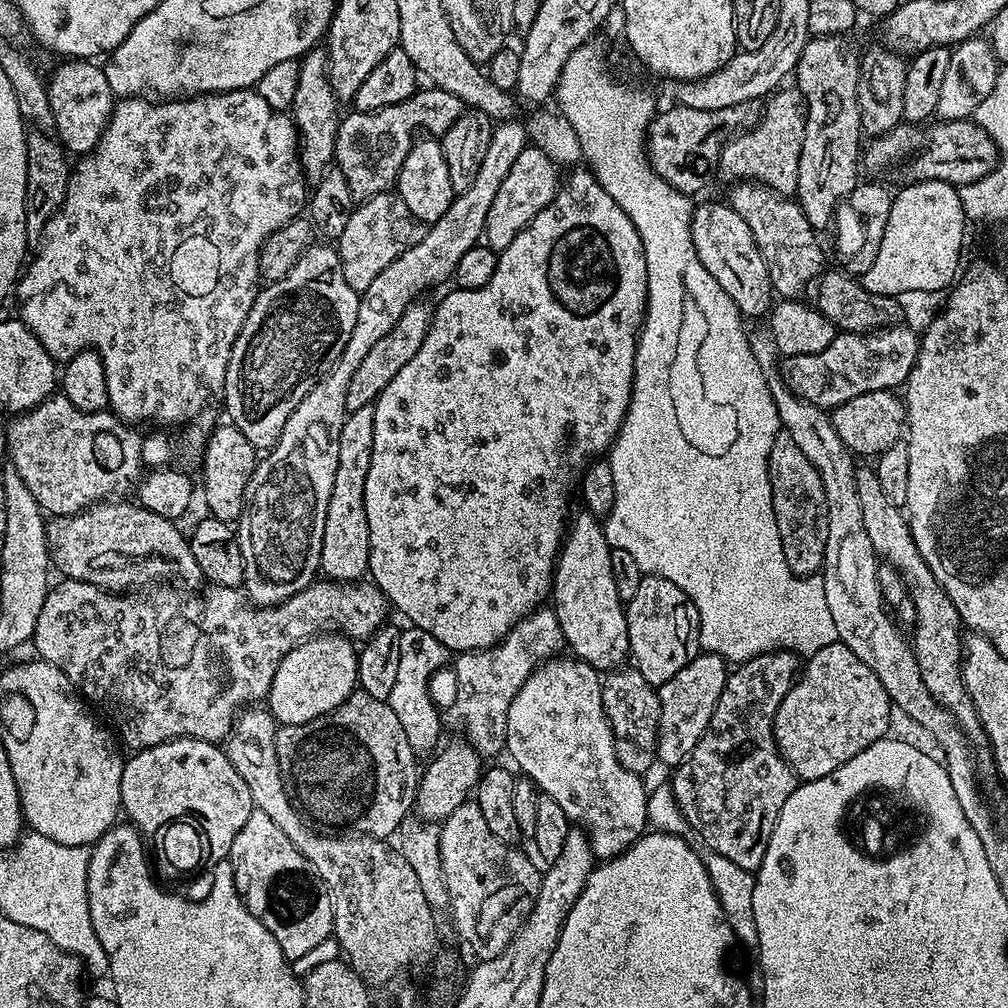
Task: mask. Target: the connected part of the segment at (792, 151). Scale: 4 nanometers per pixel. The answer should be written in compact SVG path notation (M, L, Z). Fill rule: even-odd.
M784 86L767 97L764 106L765 108L762 108L756 123L751 128L741 131L725 144L720 155L718 172L729 176L729 181L765 184L766 187L773 188L780 195L791 197L798 186L798 158L802 154L802 138L806 130L804 96L800 93L799 88Z

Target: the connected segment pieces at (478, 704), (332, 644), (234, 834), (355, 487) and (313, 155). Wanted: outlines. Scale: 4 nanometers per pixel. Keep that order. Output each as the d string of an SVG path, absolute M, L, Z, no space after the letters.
M541 606L519 620L494 646L461 652L456 660L456 716L464 727L463 735L481 758L505 751L506 714L510 702L522 690L535 668L561 655L564 635L551 607Z
M332 630L317 634L290 650L290 654L282 658L268 691L266 708L272 719L277 725L305 724L342 706L342 702L346 702L346 698L358 688L357 655L357 645L347 635Z
M181 738L167 740L153 748L141 748L133 751L131 755L132 757L124 760L120 779L120 807L123 815L129 816L125 817L134 825L137 833L143 834L155 828L160 820L168 820L168 816L176 816L179 812L200 812L208 828L208 840L212 840L212 853L223 861L228 856L230 846L234 846L234 838L238 838L238 830L246 826L246 818L250 818L254 811L250 786L246 786L238 770L234 770L227 751L205 740Z
M371 404L362 406L362 410L354 410L344 417L342 434L338 438L338 470L334 470L334 490L330 494L330 506L326 514L326 530L322 534L322 554L320 555L320 572L332 582L355 582L368 572L368 555L370 554L370 526L366 522L366 474L370 474L370 458L374 450L374 407Z
M323 47L309 48L300 60L298 90L294 93L294 102L290 115L296 123L296 135L300 149L300 167L305 177L315 182L328 171L336 155L336 131L340 129L341 113L336 113L338 101L328 81L328 53Z

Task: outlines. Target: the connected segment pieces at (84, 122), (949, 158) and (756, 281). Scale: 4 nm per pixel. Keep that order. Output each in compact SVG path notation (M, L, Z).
M68 58L52 72L52 77L47 77L48 97L50 98L50 110L54 110L54 132L61 144L69 153L87 154L96 149L96 143L102 138L106 130L108 120L112 116L114 97L110 90L110 82L106 82L106 74L99 63L88 58Z
M975 119L945 120L931 125L924 149L908 164L913 181L941 180L947 184L961 186L978 182L984 175L996 169L997 150L990 134L976 123Z
M699 204L692 209L692 241L694 250L710 270L714 282L730 294L734 306L738 306L741 317L763 317L774 303L774 293L770 282L770 270L766 270L766 262L758 250L758 242L754 242L754 234L750 234L750 226L732 209L731 204Z

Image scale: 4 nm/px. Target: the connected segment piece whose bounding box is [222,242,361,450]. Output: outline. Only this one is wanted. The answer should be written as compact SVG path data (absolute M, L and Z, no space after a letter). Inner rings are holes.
M324 242L313 243L298 258L294 270L286 278L265 283L256 294L256 301L238 334L230 354L230 366L226 370L226 382L222 393L227 419L257 450L273 448L286 426L286 418L294 414L298 402L310 394L325 371L336 363L346 342L350 342L350 330L358 318L358 302L361 293L346 282L342 274L342 262L335 247L327 248Z

